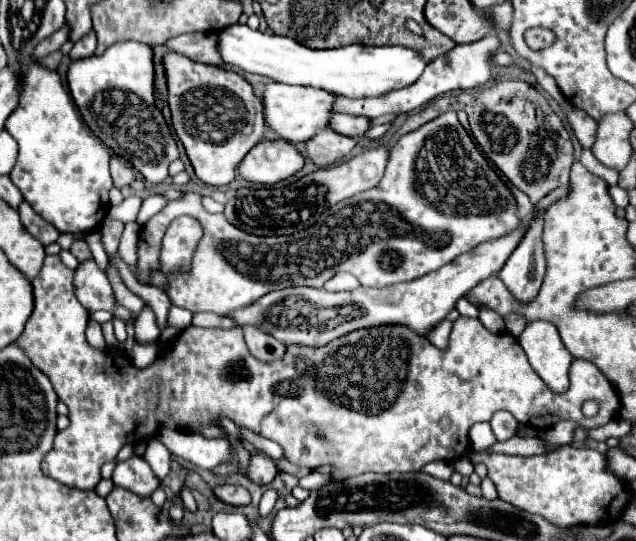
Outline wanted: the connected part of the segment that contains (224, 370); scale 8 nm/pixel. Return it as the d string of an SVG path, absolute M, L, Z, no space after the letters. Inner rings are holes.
M46 256L44 258L44 264L42 264L42 268L40 268L40 272L38 272L38 276L32 280L32 286L34 286L34 312L32 312L32 318L26 322L26 328L24 328L24 334L16 340L16 344L24 350L24 354L28 354L28 358L32 360L32 364L38 368L38 370L42 370L48 378L50 378L50 382L52 382L52 386L54 386L54 390L56 390L56 394L58 394L58 398L70 408L70 426L66 428L66 430L62 430L62 432L58 432L56 434L56 440L54 440L54 448L48 452L48 456L44 458L44 462L42 462L42 470L44 470L44 474L46 476L50 476L50 478L54 478L54 480L60 480L62 484L66 484L66 486L70 486L70 488L78 488L78 490L94 490L96 488L96 484L100 482L100 478L102 476L98 476L98 470L102 468L102 464L104 462L110 462L110 460L114 460L116 458L116 454L118 454L118 450L124 446L124 444L134 444L134 442L138 442L138 440L142 440L142 438L150 438L150 436L154 436L156 434L156 430L160 428L160 426L168 426L168 428L180 428L180 430L188 430L188 432L198 432L198 426L200 424L210 424L212 420L218 420L220 416L228 416L232 422L236 422L236 424L240 424L240 426L248 426L250 430L254 430L254 432L258 432L258 434L262 434L264 438L270 438L270 440L274 440L274 442L278 442L280 446L282 446L282 450L284 450L284 458L288 460L288 462L292 462L292 464L296 464L296 466L304 466L304 468L310 468L312 470L312 466L322 466L322 464L332 464L332 470L334 470L334 474L332 474L332 478L334 480L346 480L346 478L352 478L352 476L358 476L358 474L364 474L364 472L380 472L380 474L390 474L390 472L416 472L416 470L420 470L424 464L428 464L428 462L434 462L434 460L446 460L446 462L454 462L454 460L458 460L458 458L464 458L468 452L470 452L470 438L468 438L468 430L472 428L472 424L476 424L476 422L490 422L490 418L492 418L492 414L496 412L496 410L500 410L500 408L504 408L504 410L508 410L520 424L532 424L532 428L536 428L536 430L548 430L548 428L552 428L558 420L578 420L578 422L582 422L586 428L598 428L598 426L604 426L606 422L610 422L612 418L616 418L618 416L618 412L620 412L620 398L618 398L618 392L614 390L614 386L608 382L608 378L602 374L602 370L600 368L596 368L592 362L588 362L588 360L574 360L572 364L570 364L570 370L568 370L568 378L570 378L570 386L568 386L568 390L564 392L564 394L556 394L556 392L552 392L548 386L546 386L546 382L542 382L542 378L532 370L532 366L530 366L530 362L528 362L528 358L526 358L526 354L524 354L524 350L522 350L522 346L518 344L518 340L512 336L512 334L508 334L508 332L500 332L500 334L492 334L490 330L486 330L484 326L482 326L482 322L478 320L478 318L464 318L464 316L460 316L456 322L454 322L454 326L452 326L452 334L450 334L450 344L448 344L448 348L444 348L444 350L440 350L440 348L436 348L434 344L430 344L424 336L420 336L418 332L414 332L412 328L408 328L408 326L402 326L402 324L382 324L382 326L372 326L372 328L360 328L360 330L354 330L354 332L348 332L348 334L344 334L344 336L340 336L340 338L336 338L334 342L330 342L330 344L326 344L326 346L320 346L320 348L310 348L310 346L286 346L286 352L284 352L284 356L282 356L282 360L276 360L276 362L262 362L262 360L258 360L258 358L254 358L252 354L250 354L250 350L248 350L248 346L246 346L246 342L244 342L244 336L242 336L242 328L234 328L234 330L208 330L208 328L196 328L196 326L190 326L190 328L186 328L184 332L182 332L182 336L178 338L178 342L170 348L170 350L166 350L158 360L154 360L154 364L152 366L148 366L148 368L144 368L144 370L136 370L132 364L130 364L130 360L122 354L122 352L118 352L118 350L106 350L106 352L100 352L100 350L94 350L88 342L86 342L86 336L84 336L84 330L86 330L86 322L88 322L88 310L78 302L78 298L76 298L76 294L74 294L74 270L70 270L70 268L66 268L64 264L62 264L62 260L60 260L60 256ZM586 400L594 400L594 402L598 402L598 406L600 406L600 412L594 416L594 418L590 418L590 420L586 420L584 418L584 414L582 414L582 404L586 402Z

